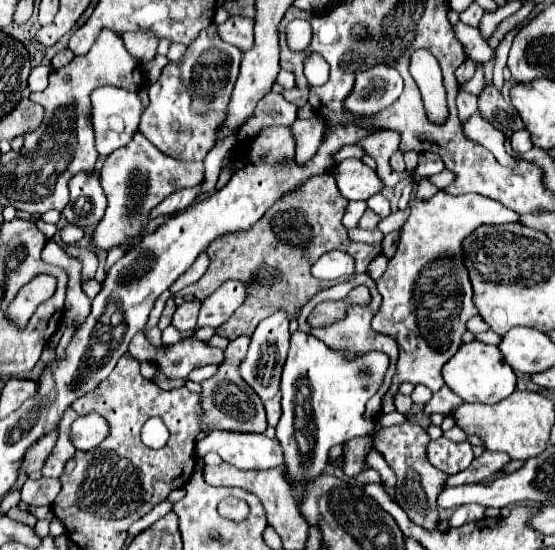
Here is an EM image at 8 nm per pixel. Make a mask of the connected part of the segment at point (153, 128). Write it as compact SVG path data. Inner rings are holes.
M211 23L187 47L177 63L167 63L157 83L149 87L151 105L141 115L139 131L165 155L181 161L201 161L215 145L215 131L225 119L225 107L239 75L241 51L225 43Z

